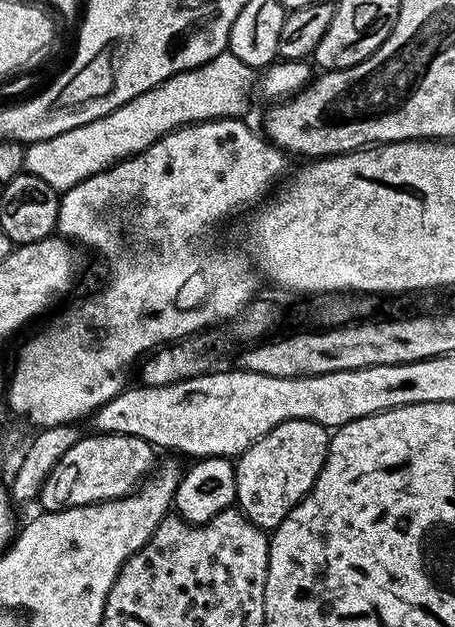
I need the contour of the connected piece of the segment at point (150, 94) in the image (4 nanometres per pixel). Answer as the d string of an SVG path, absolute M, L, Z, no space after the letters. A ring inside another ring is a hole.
M219 53L217 57L202 63L196 69L182 71L158 83L158 87L130 99L130 103L122 103L122 107L110 111L110 115L102 115L102 119L94 119L94 123L74 127L74 131L62 131L62 135L54 135L54 139L42 139L27 146L24 151L25 170L38 175L42 183L50 183L50 187L58 191L69 189L82 183L82 179L90 179L90 175L101 173L111 165L117 165L119 161L125 161L128 157L146 151L146 147L150 147L158 139L162 139L167 133L173 133L183 125L197 125L200 121L218 121L222 117L239 118L252 89L254 93L254 70L232 53Z

